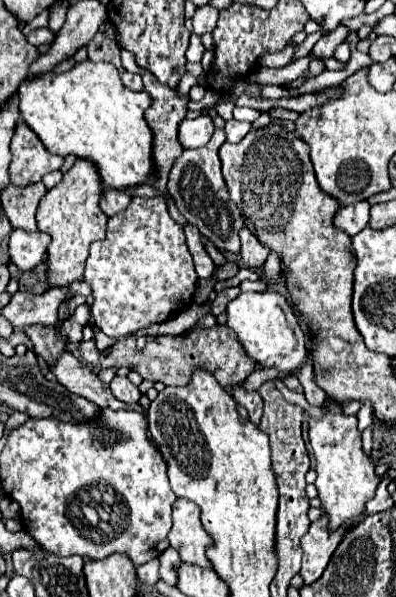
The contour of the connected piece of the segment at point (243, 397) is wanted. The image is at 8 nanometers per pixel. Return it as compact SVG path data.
M233 385L233 399L247 409L251 423L259 425L261 411L263 411L263 401L261 401L259 393L245 393L245 391L241 389L241 385Z

